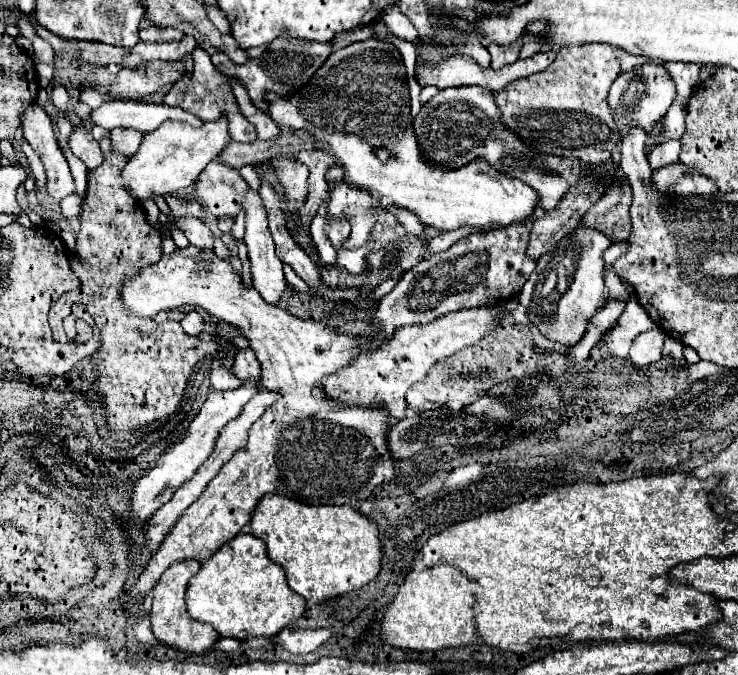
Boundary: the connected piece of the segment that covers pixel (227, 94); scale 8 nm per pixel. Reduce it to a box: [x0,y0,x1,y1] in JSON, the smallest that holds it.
[163,48,257,142]

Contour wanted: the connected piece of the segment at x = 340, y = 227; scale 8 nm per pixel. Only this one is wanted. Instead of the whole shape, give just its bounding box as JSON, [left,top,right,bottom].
[325,218,351,248]

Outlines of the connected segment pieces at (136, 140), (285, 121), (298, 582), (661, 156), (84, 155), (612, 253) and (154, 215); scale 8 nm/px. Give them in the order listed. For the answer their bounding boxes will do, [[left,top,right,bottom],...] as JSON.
[[109,128,143,158],[265,38,539,232],[249,494,381,600],[647,140,679,170],[69,128,103,170],[603,242,627,268],[143,199,159,224]]

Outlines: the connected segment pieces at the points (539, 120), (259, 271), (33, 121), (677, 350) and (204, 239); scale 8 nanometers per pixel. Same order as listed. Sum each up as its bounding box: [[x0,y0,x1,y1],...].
[[495,44,619,168],[243,188,287,304],[23,104,73,204],[663,336,683,360],[177,216,213,250]]

